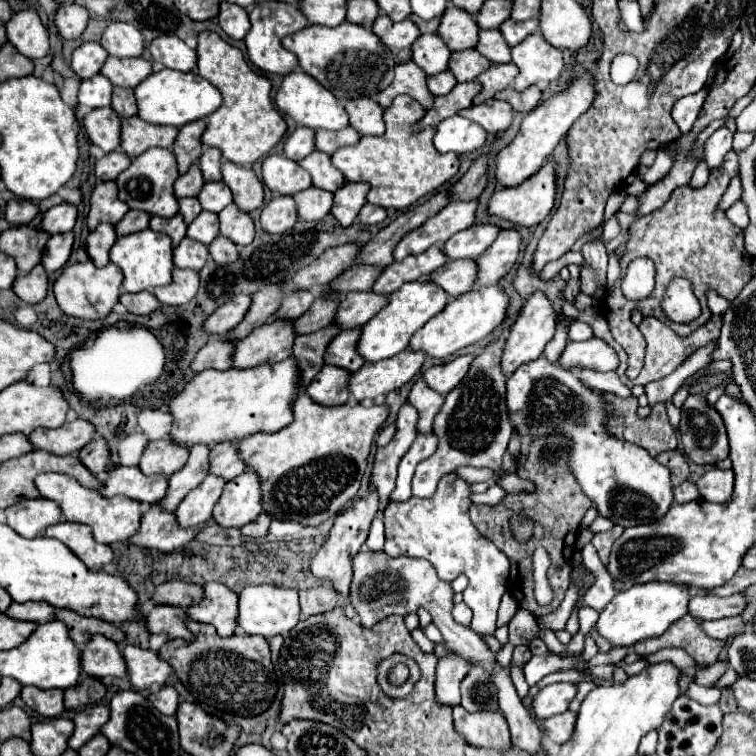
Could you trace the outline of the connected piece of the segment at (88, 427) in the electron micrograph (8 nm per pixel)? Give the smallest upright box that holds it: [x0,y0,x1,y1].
[29,420,95,454]

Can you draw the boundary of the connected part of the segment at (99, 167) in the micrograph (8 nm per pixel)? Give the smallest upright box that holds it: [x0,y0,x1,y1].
[95,150,131,180]

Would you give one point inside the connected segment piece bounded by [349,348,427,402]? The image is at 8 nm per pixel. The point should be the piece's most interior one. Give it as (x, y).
(371, 381)

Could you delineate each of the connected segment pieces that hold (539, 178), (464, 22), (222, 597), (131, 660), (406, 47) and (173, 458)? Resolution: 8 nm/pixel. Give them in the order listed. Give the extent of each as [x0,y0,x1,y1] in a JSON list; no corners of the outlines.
[[489,162,557,226],[437,6,479,52],[187,582,237,636],[123,646,173,690],[371,14,419,64],[139,440,189,474]]

